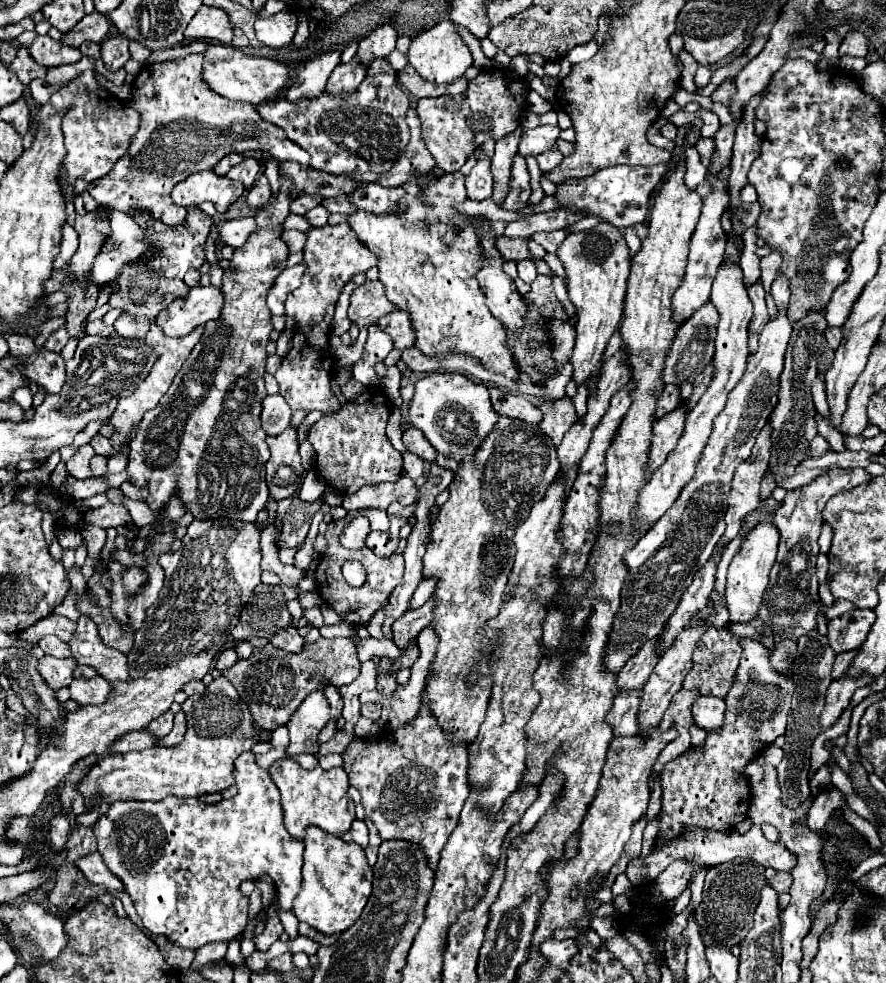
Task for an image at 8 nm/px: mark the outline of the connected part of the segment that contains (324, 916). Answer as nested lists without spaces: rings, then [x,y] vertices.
[[[318,826],[306,828],[306,852],[302,868],[302,890],[294,900],[294,914],[300,922],[310,924],[318,932],[330,936],[348,930],[362,914],[372,892],[372,868],[358,844],[344,842],[334,834],[326,834]]]

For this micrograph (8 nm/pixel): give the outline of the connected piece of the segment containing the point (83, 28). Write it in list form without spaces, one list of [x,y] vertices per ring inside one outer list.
[[[92,12],[88,16],[84,16],[68,34],[62,36],[62,42],[66,42],[68,46],[80,46],[84,40],[90,42],[104,42],[108,32],[110,32],[110,20],[98,12]]]

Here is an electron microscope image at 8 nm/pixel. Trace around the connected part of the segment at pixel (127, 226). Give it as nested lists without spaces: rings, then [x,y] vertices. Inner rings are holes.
[[[106,208],[106,216],[110,218],[110,238],[98,252],[94,270],[90,270],[90,278],[98,284],[110,282],[126,264],[150,254],[144,232],[126,212]]]

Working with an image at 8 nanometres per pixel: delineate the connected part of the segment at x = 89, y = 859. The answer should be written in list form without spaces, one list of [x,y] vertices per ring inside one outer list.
[[[98,852],[88,854],[88,856],[84,856],[82,860],[78,860],[76,866],[84,872],[84,876],[86,876],[88,882],[98,884],[98,886],[104,886],[108,892],[124,890],[122,880],[116,878],[114,874],[110,874],[108,866],[102,862],[102,854],[98,854]]]

